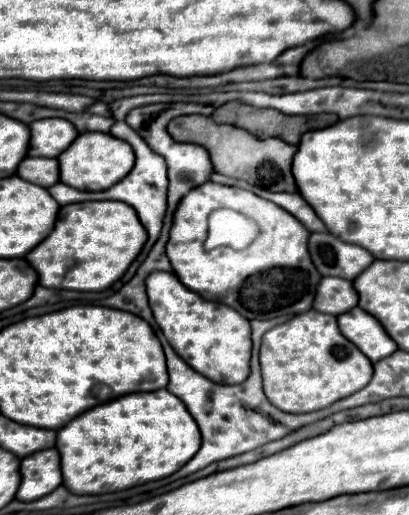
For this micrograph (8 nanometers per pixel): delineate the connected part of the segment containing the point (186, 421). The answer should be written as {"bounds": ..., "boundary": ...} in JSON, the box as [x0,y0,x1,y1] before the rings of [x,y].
{"bounds":[58,388,200,494],"boundary":[[[166,388],[126,394],[92,408],[58,432],[64,486],[74,494],[108,494],[166,478],[200,450],[200,430],[182,400]]]}

